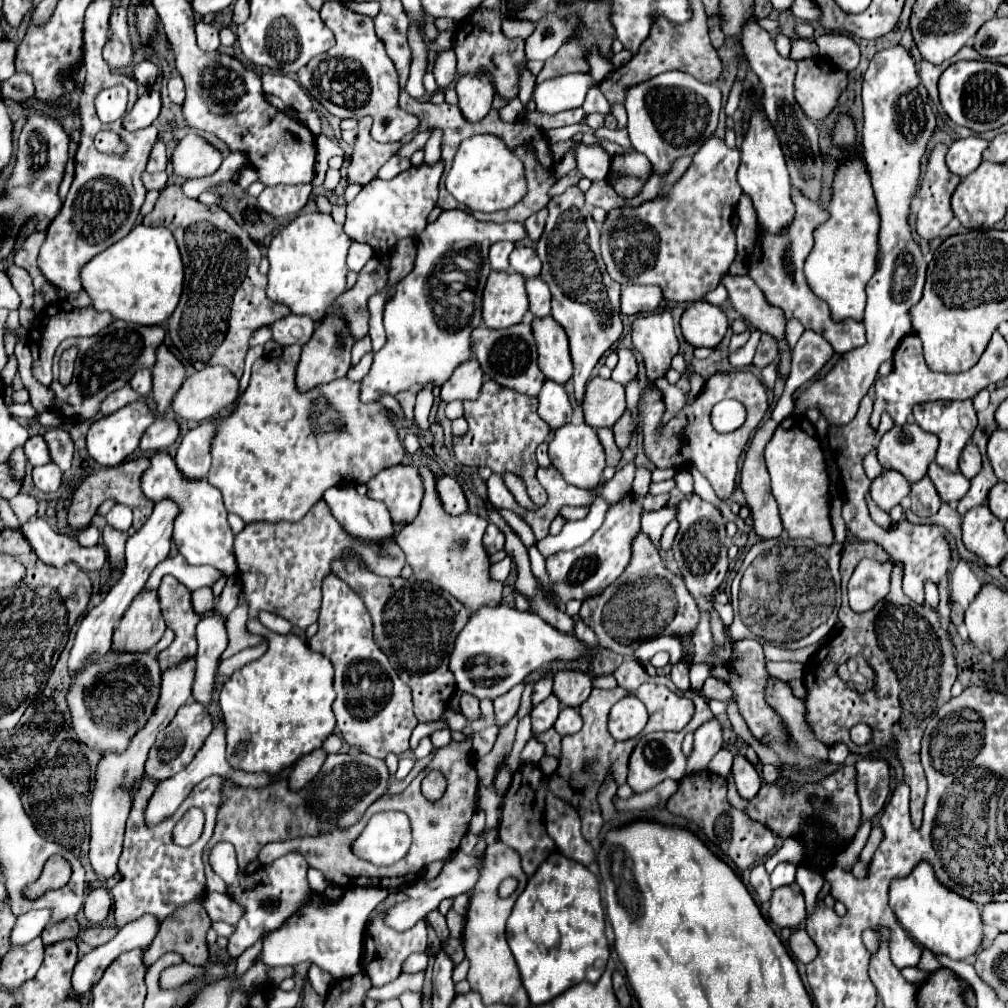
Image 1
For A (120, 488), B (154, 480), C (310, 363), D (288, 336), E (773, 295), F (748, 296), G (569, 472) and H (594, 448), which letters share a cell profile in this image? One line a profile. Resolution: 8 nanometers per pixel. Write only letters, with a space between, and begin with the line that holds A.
A
B
C
D
E
F
G H

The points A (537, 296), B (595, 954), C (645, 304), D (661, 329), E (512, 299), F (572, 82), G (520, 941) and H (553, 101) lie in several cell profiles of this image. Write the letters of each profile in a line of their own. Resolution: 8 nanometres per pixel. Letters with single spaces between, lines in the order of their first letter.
A
B G
C
D
E
F H

